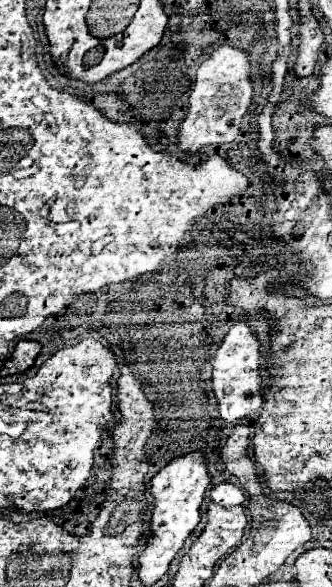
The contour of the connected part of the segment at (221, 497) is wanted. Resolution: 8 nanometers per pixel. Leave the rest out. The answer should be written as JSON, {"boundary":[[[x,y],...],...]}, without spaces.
{"boundary":[[[220,483],[210,489],[210,497],[220,505],[244,505],[244,491],[232,483]]]}

